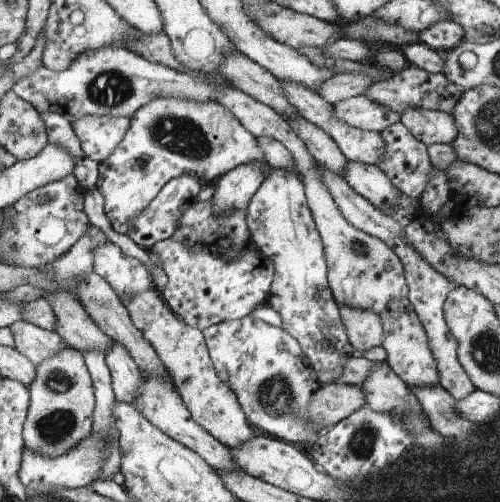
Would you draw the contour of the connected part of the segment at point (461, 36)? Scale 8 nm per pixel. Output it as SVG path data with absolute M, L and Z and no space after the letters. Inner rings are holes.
M446 19L426 28L419 34L419 38L435 51L445 53L465 40L465 32L457 22Z

